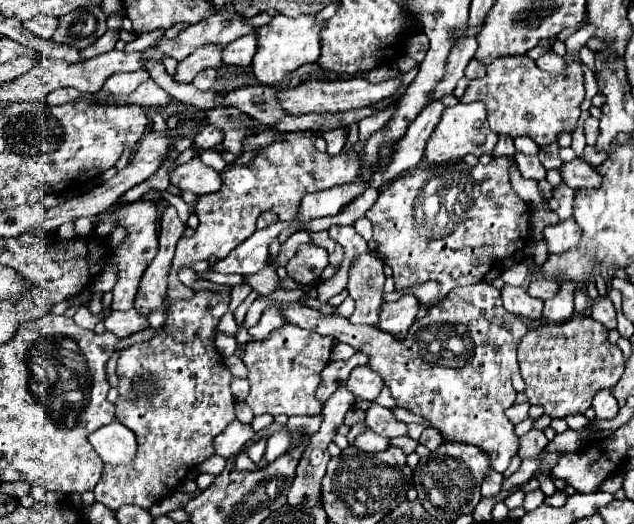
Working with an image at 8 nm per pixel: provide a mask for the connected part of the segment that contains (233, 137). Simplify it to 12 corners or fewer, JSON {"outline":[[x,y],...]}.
{"outline":[[237,109],[207,111],[207,123],[225,131],[225,151],[239,153],[251,117]]}

